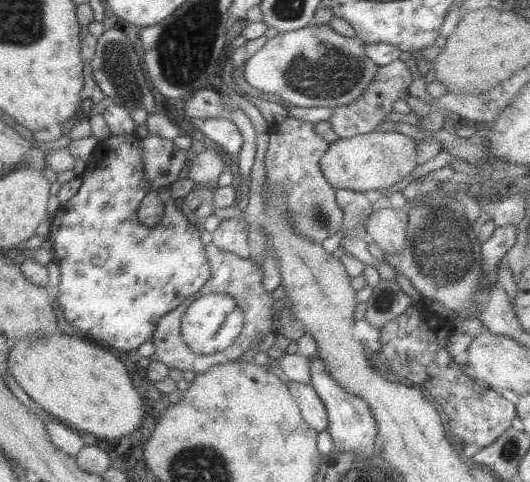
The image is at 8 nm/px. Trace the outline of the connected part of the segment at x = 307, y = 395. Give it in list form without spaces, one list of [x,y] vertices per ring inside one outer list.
[[[283,379],[303,422],[306,422],[316,433],[325,431],[327,426],[326,411],[313,387],[309,383],[303,384]]]

